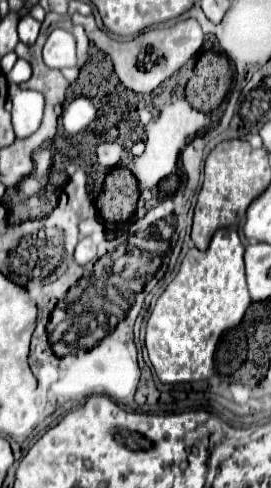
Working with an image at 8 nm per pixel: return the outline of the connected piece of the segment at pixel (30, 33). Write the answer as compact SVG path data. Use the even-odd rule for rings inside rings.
M25 16L19 22L19 40L23 44L33 44L39 36L39 28L41 28L41 24L33 16Z

